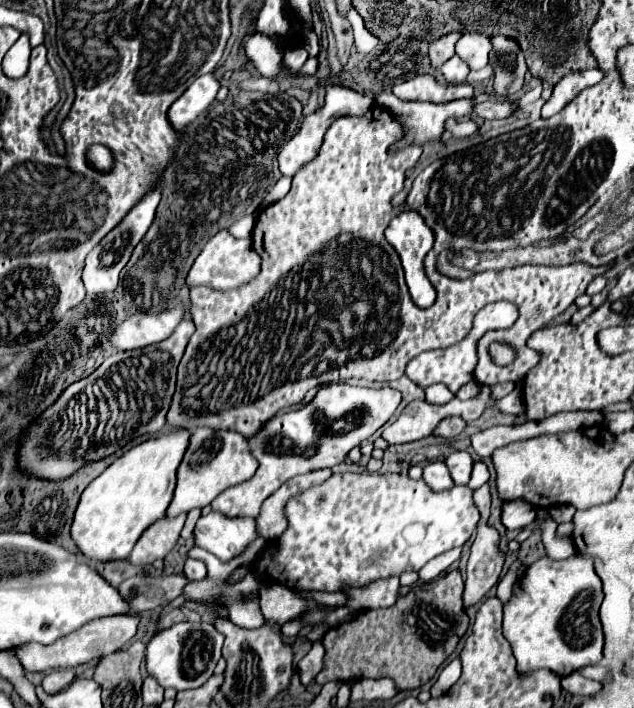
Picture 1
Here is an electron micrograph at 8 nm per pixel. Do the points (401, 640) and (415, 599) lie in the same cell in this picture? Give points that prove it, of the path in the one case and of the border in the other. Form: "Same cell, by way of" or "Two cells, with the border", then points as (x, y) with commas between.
Same cell, by way of (397, 620)

